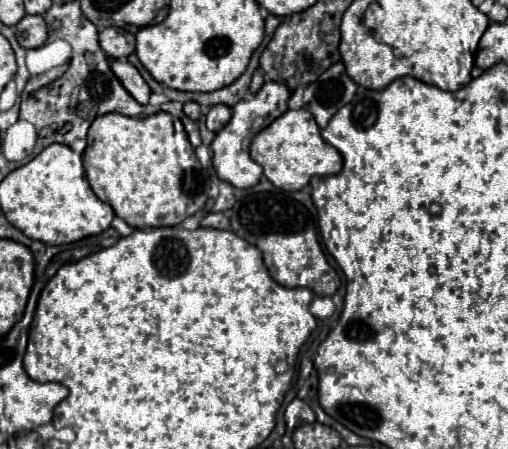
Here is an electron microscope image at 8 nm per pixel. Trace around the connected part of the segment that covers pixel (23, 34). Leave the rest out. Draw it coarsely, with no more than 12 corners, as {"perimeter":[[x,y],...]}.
{"perimeter":[[23,16],[17,42],[39,48],[47,42],[43,16]]}

